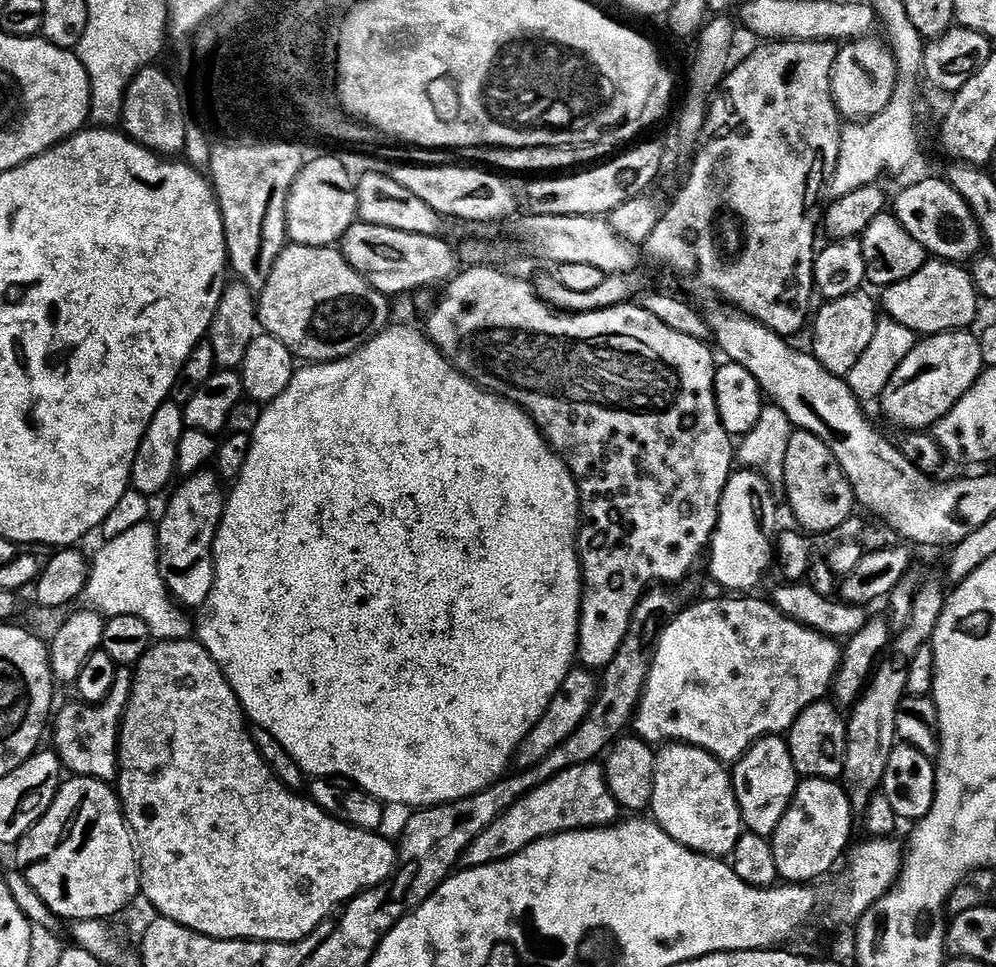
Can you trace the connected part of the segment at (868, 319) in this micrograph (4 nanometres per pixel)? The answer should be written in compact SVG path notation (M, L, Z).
M863 291L851 292L837 300L821 303L820 313L812 324L812 345L810 351L822 367L835 376L847 378L854 362L862 356L876 329L878 304L875 299L864 296Z

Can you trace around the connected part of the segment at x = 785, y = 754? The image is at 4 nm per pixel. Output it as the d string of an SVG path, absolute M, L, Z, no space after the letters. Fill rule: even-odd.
M783 735L764 736L756 741L730 768L732 789L740 807L743 827L756 836L771 837L778 822L782 822L796 793L798 777L790 759L788 744Z

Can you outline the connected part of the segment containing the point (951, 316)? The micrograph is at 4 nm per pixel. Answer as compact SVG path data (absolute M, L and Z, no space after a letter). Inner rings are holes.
M929 259L922 270L918 270L918 274L897 284L889 284L881 291L884 293L878 296L878 300L883 315L925 337L934 336L937 332L967 329L971 325L968 323L976 316L978 293L965 269L963 272L960 268L963 267L956 262Z

